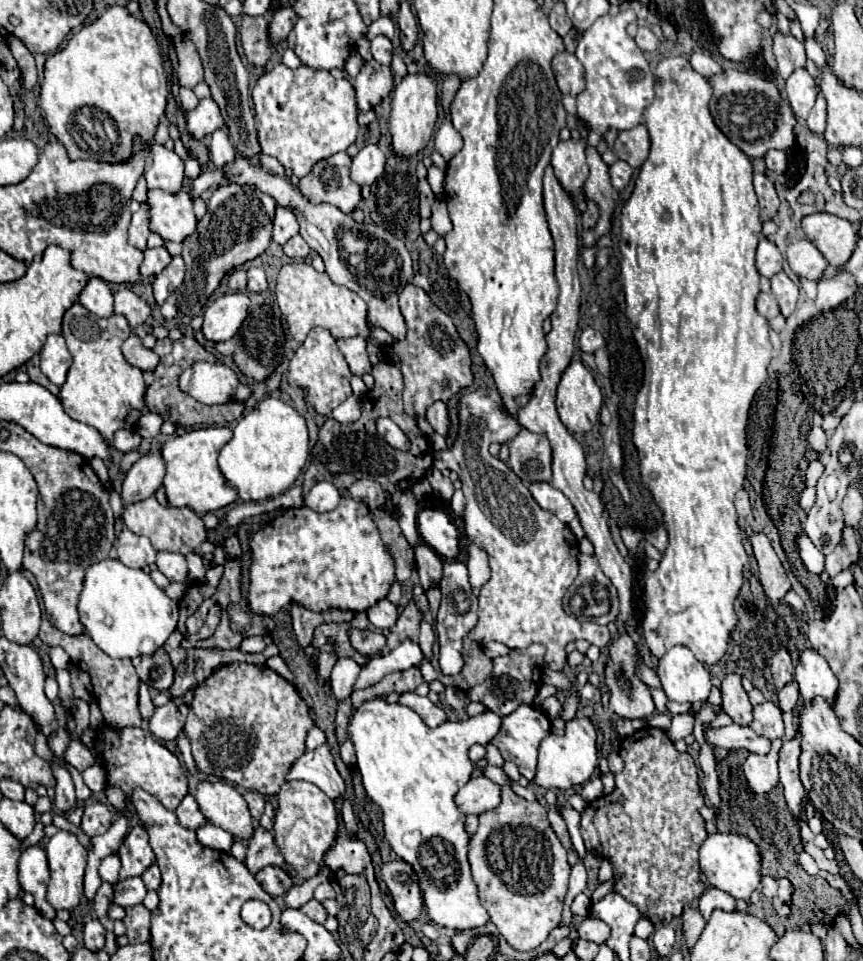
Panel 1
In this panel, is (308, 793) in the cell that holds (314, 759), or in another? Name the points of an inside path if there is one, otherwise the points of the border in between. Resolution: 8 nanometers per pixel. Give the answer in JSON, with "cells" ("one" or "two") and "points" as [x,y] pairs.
{"cells":"two","points":[[286,781],[302,780],[315,784],[321,792],[324,792],[333,801]]}

